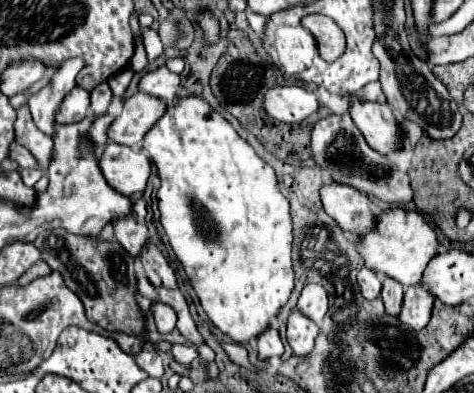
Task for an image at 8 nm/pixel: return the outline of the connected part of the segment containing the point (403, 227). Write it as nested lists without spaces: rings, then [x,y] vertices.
[[[385,209],[375,217],[375,229],[355,243],[365,267],[389,275],[403,285],[419,285],[429,259],[437,253],[437,237],[429,223],[413,209]]]

